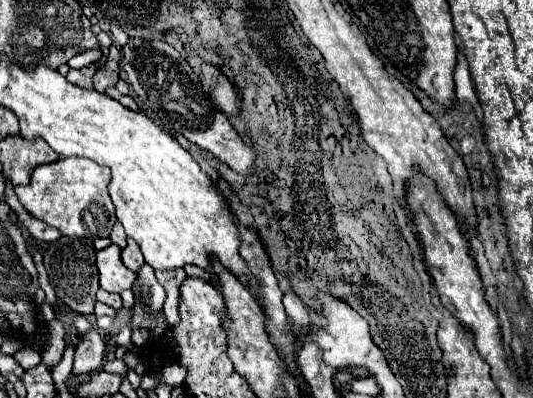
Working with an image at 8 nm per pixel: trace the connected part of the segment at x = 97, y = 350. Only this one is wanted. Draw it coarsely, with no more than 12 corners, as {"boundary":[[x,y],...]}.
{"boundary":[[95,329],[79,335],[73,373],[103,365],[105,343]]}

